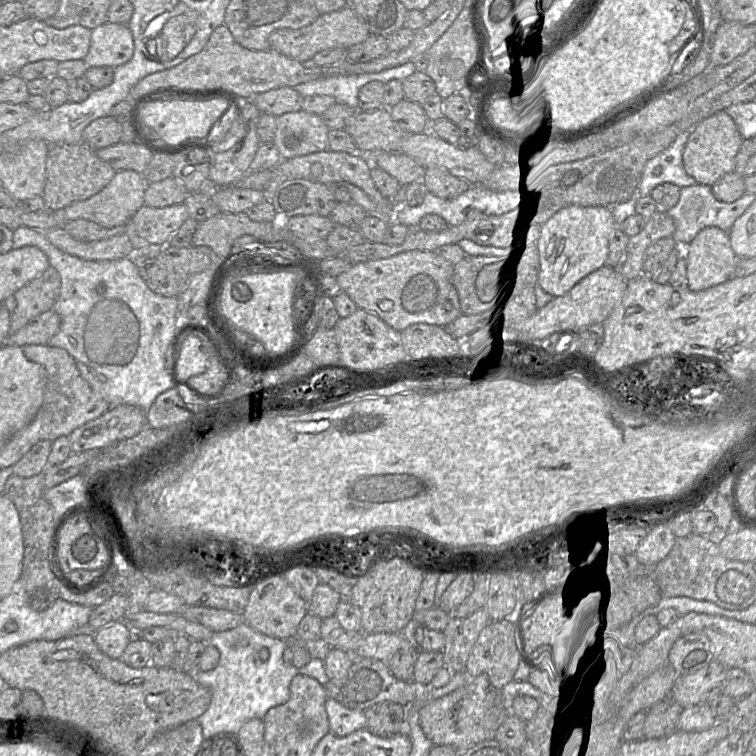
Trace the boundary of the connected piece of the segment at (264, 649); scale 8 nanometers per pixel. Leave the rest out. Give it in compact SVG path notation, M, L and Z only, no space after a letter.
M245 622L232 629L212 632L206 644L218 649L218 665L209 671L196 670L188 673L198 684L208 688L212 695L208 709L196 719L202 727L204 739L221 733L238 734L247 721L263 719L270 708L289 700L290 683L296 675L312 677L322 685L330 680L322 659L312 657L300 668L292 663L285 663L282 656L289 642L259 632Z

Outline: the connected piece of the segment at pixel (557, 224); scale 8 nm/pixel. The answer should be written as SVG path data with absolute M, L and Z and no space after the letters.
M568 205L559 210L540 230L540 245L535 255L539 266L538 287L555 297L564 296L583 278L605 266L611 234L616 230L611 207Z

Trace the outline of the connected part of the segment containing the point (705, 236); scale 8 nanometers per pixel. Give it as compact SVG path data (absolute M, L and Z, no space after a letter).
M707 227L682 248L687 262L687 287L701 291L722 284L733 277L737 262L728 233Z

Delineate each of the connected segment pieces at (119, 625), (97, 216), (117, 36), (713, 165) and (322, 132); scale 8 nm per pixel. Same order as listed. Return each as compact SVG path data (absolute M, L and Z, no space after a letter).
M117 620L94 632L94 641L98 648L112 659L120 659L129 641L129 626L123 620Z
M119 170L116 172L113 179L104 187L100 192L90 197L89 199L77 201L71 205L63 208L62 210L52 211L62 213L62 225L68 221L77 219L90 220L106 228L112 228L116 226L125 226L130 218L144 205L144 195L146 182L142 174L133 170Z
M106 22L91 30L90 46L83 59L87 67L117 67L134 53L133 35L127 24Z
M720 110L696 124L690 132L682 154L682 164L687 175L696 183L712 186L734 171L735 156L743 142L732 118Z
M301 109L277 117L273 143L282 159L290 159L328 150L329 131L321 115Z

